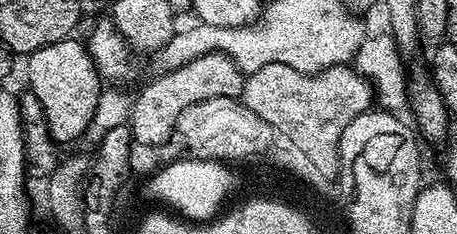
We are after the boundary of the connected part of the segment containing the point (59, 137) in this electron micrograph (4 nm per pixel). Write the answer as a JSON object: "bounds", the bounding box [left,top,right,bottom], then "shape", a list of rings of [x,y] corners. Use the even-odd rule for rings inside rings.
{"bounds":[25,39,104,146],"shape":[[[75,39],[48,43],[25,58],[26,77],[30,80],[29,92],[40,99],[48,123],[48,131],[59,146],[69,141],[82,141],[92,115],[96,115],[96,103],[104,88],[104,78],[94,64],[89,48]]]}

